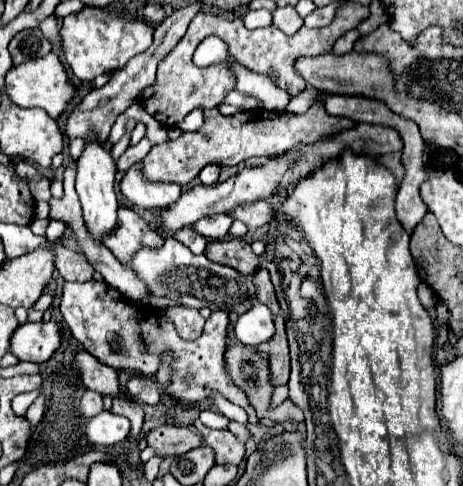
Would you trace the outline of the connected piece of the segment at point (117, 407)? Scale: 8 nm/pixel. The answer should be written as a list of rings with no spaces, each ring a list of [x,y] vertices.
[[[118,397],[118,399],[114,399],[114,403],[112,403],[112,413],[124,415],[124,417],[130,419],[130,423],[132,423],[130,435],[132,435],[134,439],[142,433],[144,411],[142,411],[142,407],[140,407],[136,401],[132,401],[132,399],[120,399],[120,397]]]

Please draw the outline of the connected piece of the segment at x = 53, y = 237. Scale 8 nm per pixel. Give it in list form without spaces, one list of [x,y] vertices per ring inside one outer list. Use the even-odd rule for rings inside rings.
[[[51,220],[47,230],[46,237],[50,241],[56,241],[65,231],[65,224],[61,221]]]

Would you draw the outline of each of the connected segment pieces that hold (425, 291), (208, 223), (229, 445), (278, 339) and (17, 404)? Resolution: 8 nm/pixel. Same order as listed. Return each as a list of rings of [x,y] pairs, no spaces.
[[[425,283],[420,284],[417,290],[418,298],[421,304],[428,310],[435,307],[438,302],[438,298],[434,295],[434,292]]]
[[[212,215],[206,219],[200,219],[194,223],[194,231],[200,233],[206,239],[222,239],[228,235],[228,229],[232,225],[232,217],[228,215]]]
[[[199,419],[194,421],[193,427],[196,427],[196,431],[202,435],[204,445],[208,445],[208,447],[214,449],[218,465],[228,465],[228,463],[240,465],[240,461],[244,459],[246,447],[230,431],[210,429],[210,427],[202,425]]]
[[[276,317],[276,335],[256,347],[258,353],[264,353],[270,363],[270,383],[272,387],[286,385],[290,375],[290,355],[288,355],[288,341],[284,329],[284,317]]]
[[[36,389],[36,391],[30,391],[30,393],[22,393],[22,395],[18,395],[18,397],[12,401],[12,409],[14,409],[14,413],[16,413],[16,415],[24,415],[26,409],[32,405],[32,401],[34,401],[38,395],[40,395],[38,389]]]

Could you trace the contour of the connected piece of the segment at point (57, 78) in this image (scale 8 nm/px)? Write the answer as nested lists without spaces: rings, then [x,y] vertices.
[[[52,51],[42,59],[34,59],[22,65],[16,65],[6,75],[6,93],[18,107],[42,107],[48,111],[50,117],[60,119],[66,111],[68,103],[72,101],[76,87],[68,79],[68,73],[60,61],[60,57]]]

